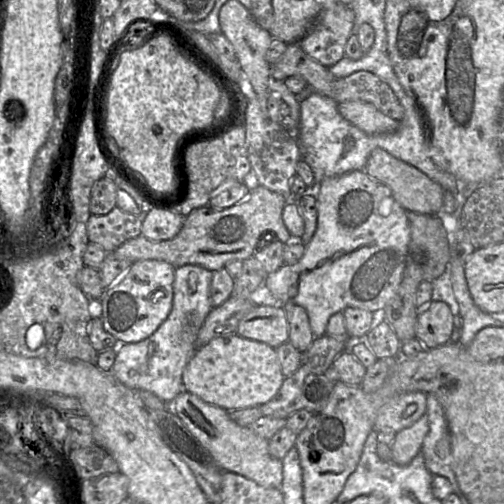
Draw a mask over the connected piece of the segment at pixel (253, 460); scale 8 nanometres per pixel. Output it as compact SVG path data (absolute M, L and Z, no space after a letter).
M185 390L168 404L168 409L182 420L189 431L211 453L222 470L242 475L263 487L281 488L282 460L270 454L268 440L258 436L251 428L238 425L230 417L229 411L204 402Z

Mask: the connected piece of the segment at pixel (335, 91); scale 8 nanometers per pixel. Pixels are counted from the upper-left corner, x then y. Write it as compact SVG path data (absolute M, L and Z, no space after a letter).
M299 43L287 44L287 49L279 60L271 65L271 77L275 81L284 81L289 77L301 77L307 85L321 95L342 103L348 101L362 101L371 103L386 116L401 121L404 117L404 108L390 86L375 74L369 71L357 71L343 78L335 77L329 68L309 57Z

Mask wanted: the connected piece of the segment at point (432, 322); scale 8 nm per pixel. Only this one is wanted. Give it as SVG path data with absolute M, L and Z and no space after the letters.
M432 300L420 310L415 333L426 349L433 349L451 341L454 330L454 315L449 305L441 300Z

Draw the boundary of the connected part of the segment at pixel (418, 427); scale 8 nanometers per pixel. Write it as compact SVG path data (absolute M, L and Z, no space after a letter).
M425 413L414 424L397 432L391 444L391 461L400 466L409 464L420 453L428 431L429 422Z

